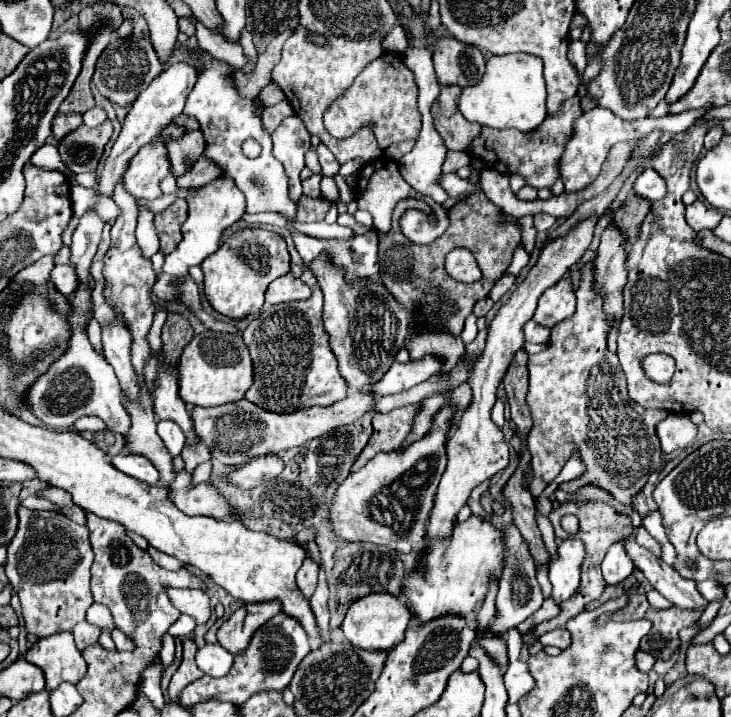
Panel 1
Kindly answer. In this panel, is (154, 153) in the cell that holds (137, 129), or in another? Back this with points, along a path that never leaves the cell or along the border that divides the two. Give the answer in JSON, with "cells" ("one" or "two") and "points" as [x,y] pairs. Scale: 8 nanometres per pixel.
{"cells":"two","points":[[129,165],[132,157],[137,155],[140,147],[147,146],[168,125]]}

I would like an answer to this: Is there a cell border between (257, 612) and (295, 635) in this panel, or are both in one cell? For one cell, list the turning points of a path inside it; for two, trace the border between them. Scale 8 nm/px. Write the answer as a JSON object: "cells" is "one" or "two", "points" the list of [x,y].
{"cells":"two","points":[[233,654],[239,654],[240,651],[243,651],[248,646],[252,635],[255,635],[255,632],[274,615],[281,612]]}

